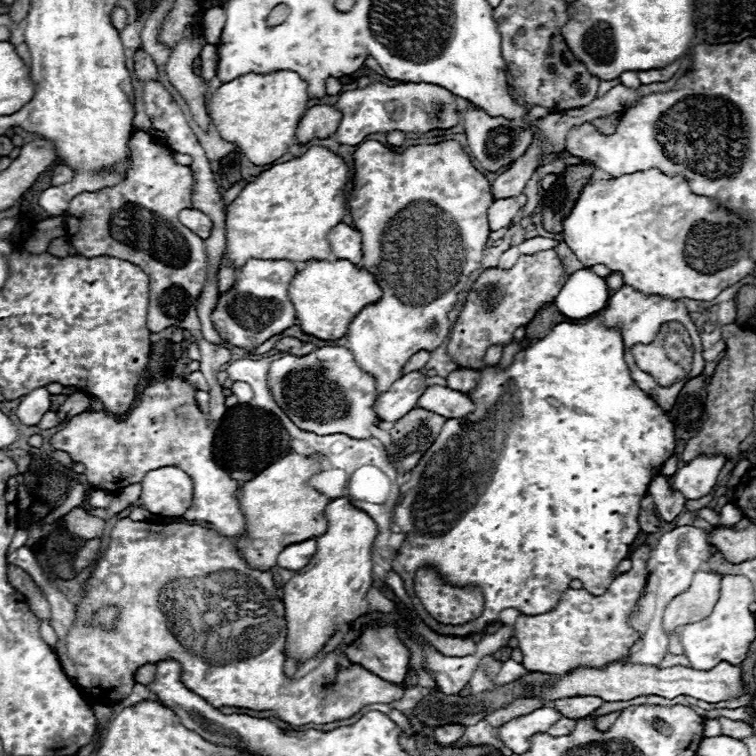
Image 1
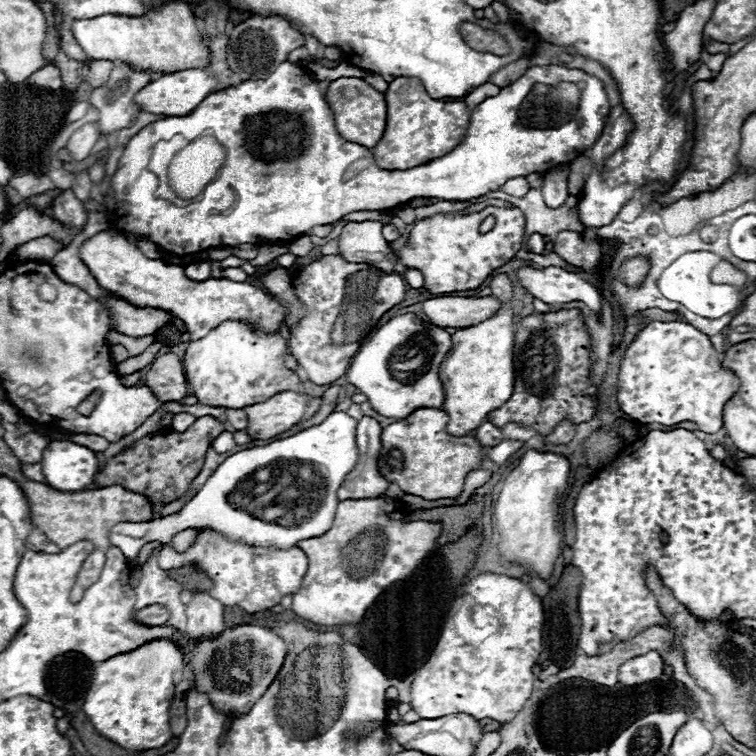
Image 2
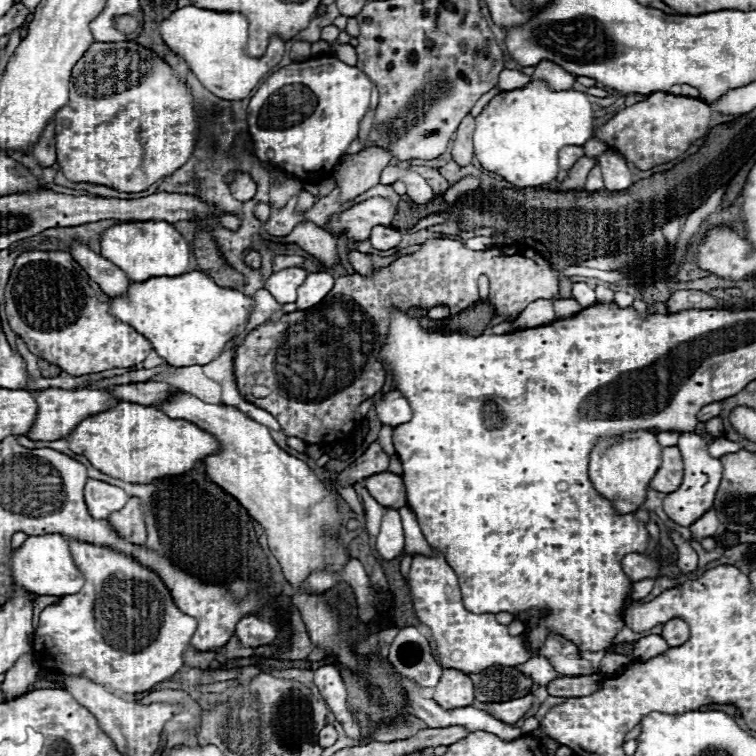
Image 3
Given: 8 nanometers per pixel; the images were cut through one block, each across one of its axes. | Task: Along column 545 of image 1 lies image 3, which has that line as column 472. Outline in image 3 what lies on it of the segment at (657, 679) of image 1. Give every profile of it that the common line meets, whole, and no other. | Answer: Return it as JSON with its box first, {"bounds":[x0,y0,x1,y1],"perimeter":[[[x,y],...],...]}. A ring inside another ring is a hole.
{"bounds":[432,668,474,710],"perimeter":[[[446,668],[438,686],[434,688],[434,696],[432,696],[444,710],[452,710],[452,708],[462,708],[462,706],[470,706],[474,700],[474,688],[472,688],[472,680],[454,668]]]}

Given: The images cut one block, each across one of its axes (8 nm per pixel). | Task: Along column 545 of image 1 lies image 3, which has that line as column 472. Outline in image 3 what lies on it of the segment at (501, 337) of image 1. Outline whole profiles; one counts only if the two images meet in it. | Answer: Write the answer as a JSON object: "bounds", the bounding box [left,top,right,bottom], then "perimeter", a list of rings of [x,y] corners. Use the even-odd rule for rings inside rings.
{"bounds":[232,238,558,444],"perimeter":[[[450,238],[428,240],[422,244],[418,252],[406,254],[392,262],[386,268],[374,272],[374,276],[366,278],[360,274],[340,276],[328,296],[308,310],[296,310],[284,314],[274,324],[264,324],[250,332],[242,346],[238,346],[232,354],[232,372],[236,386],[244,400],[252,402],[258,408],[266,408],[280,424],[286,436],[298,436],[306,444],[318,444],[324,436],[350,434],[360,424],[358,406],[380,392],[384,386],[384,364],[378,360],[380,348],[388,338],[390,316],[394,310],[410,310],[410,308],[434,308],[446,306],[450,314],[460,314],[478,302],[478,278],[486,274],[490,280],[490,304],[496,316],[502,316],[504,322],[516,320],[516,316],[526,308],[526,304],[534,300],[552,300],[558,298],[558,280],[550,268],[550,264],[532,248],[524,246],[506,246],[506,248],[488,248],[488,250],[466,250],[462,242]],[[250,386],[264,386],[270,390],[266,398],[256,398]]]}

